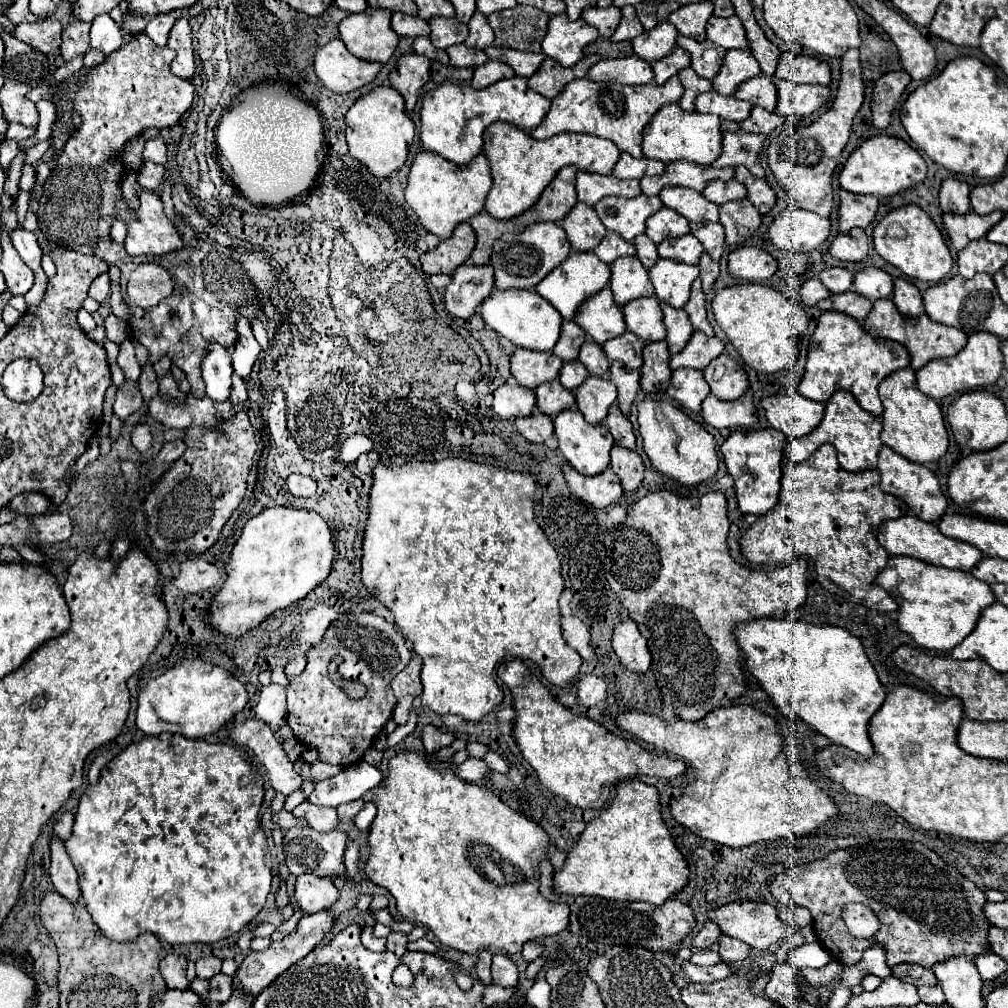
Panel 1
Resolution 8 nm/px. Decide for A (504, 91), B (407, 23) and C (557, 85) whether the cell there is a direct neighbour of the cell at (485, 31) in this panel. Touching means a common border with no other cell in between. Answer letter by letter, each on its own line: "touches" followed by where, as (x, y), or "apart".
A: apart
B: apart
C: apart

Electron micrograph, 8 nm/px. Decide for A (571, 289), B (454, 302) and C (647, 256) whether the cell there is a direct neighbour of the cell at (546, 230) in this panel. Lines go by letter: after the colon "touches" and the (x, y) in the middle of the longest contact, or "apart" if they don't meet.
A: touches (552, 269)
B: touches (493, 274)
C: apart

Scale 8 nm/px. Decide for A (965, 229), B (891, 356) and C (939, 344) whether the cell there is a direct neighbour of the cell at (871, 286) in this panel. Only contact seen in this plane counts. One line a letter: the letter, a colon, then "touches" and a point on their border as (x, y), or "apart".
A: apart
B: apart
C: touches (881, 298)

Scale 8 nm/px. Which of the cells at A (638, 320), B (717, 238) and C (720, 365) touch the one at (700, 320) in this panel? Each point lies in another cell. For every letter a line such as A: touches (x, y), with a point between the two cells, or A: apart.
A: apart
B: apart
C: apart

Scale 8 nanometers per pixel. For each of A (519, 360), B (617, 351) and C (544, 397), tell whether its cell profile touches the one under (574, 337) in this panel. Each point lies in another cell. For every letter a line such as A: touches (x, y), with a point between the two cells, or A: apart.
A: touches (557, 356)
B: apart
C: apart

